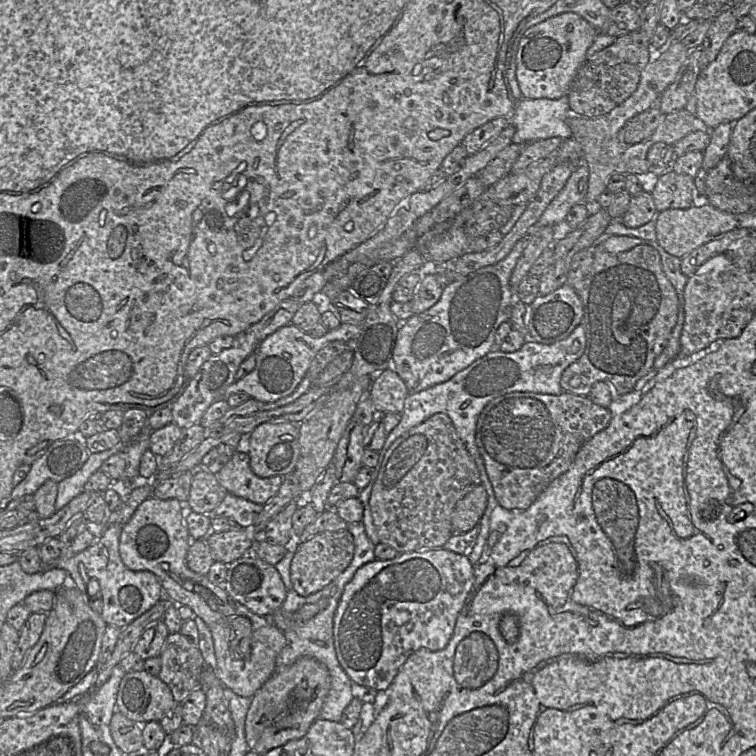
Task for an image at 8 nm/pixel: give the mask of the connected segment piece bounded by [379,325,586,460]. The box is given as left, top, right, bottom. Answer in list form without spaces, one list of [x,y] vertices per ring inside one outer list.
[[[578,325],[564,340],[553,344],[526,341],[515,352],[493,350],[476,360],[467,368],[456,373],[446,382],[434,385],[417,393],[409,393],[400,413],[398,425],[387,435],[383,448],[379,451],[382,458],[387,449],[409,429],[421,424],[437,413],[448,415],[455,430],[464,442],[469,454],[475,460],[480,454],[475,445],[475,427],[483,408],[493,399],[512,392],[533,392],[559,395],[563,393],[560,380],[563,371],[576,362],[586,346],[586,334],[583,325]]]

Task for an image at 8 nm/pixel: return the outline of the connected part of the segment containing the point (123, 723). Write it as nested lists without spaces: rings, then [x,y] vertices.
[[[115,711],[110,721],[110,732],[116,746],[125,754],[143,752],[142,729],[146,723],[136,723],[119,711]]]

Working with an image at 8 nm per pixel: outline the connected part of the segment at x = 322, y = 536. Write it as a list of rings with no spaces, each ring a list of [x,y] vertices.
[[[347,529],[322,532],[298,543],[290,565],[293,589],[301,596],[309,596],[322,590],[349,566],[354,550],[353,536]]]

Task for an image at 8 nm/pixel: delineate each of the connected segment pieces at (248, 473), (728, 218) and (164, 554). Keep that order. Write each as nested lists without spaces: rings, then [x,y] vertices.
[[[240,451],[215,475],[229,494],[263,506],[277,494],[283,482],[283,476],[258,477],[250,467],[248,453]]]
[[[700,200],[687,209],[668,209],[655,217],[657,243],[669,254],[681,258],[703,244],[738,227],[735,214],[719,210]]]
[[[150,497],[144,500],[122,528],[119,539],[120,558],[131,571],[149,571],[156,575],[169,600],[177,605],[188,606],[206,623],[213,637],[218,679],[235,694],[252,697],[275,672],[276,658],[285,646],[286,638],[268,617],[253,613],[231,597],[222,586],[213,584],[207,576],[197,574],[187,567],[186,555],[192,542],[185,521],[187,511],[185,504],[176,499]]]

